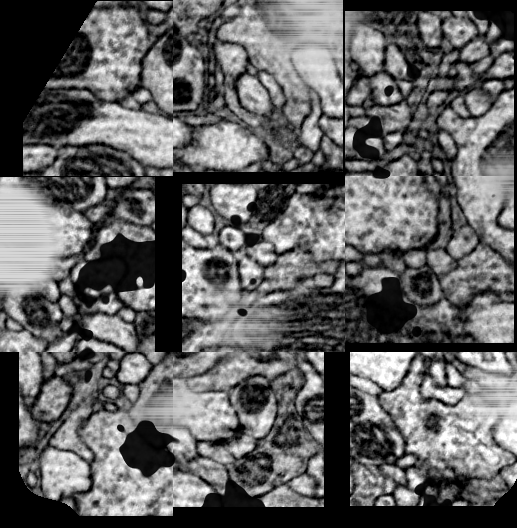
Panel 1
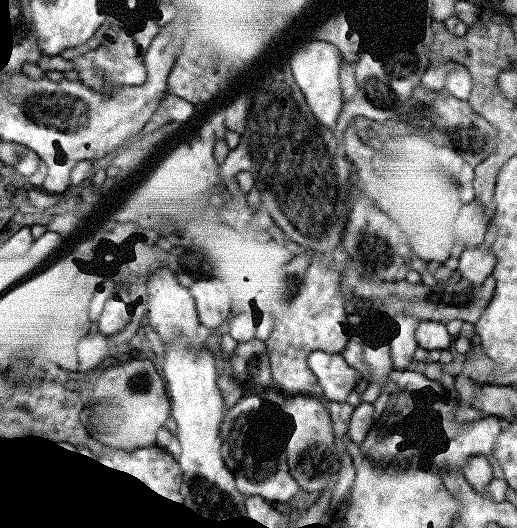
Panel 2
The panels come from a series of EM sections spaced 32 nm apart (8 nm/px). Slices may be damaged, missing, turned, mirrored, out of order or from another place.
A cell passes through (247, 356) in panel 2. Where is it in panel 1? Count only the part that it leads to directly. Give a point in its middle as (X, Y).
(140, 206)

